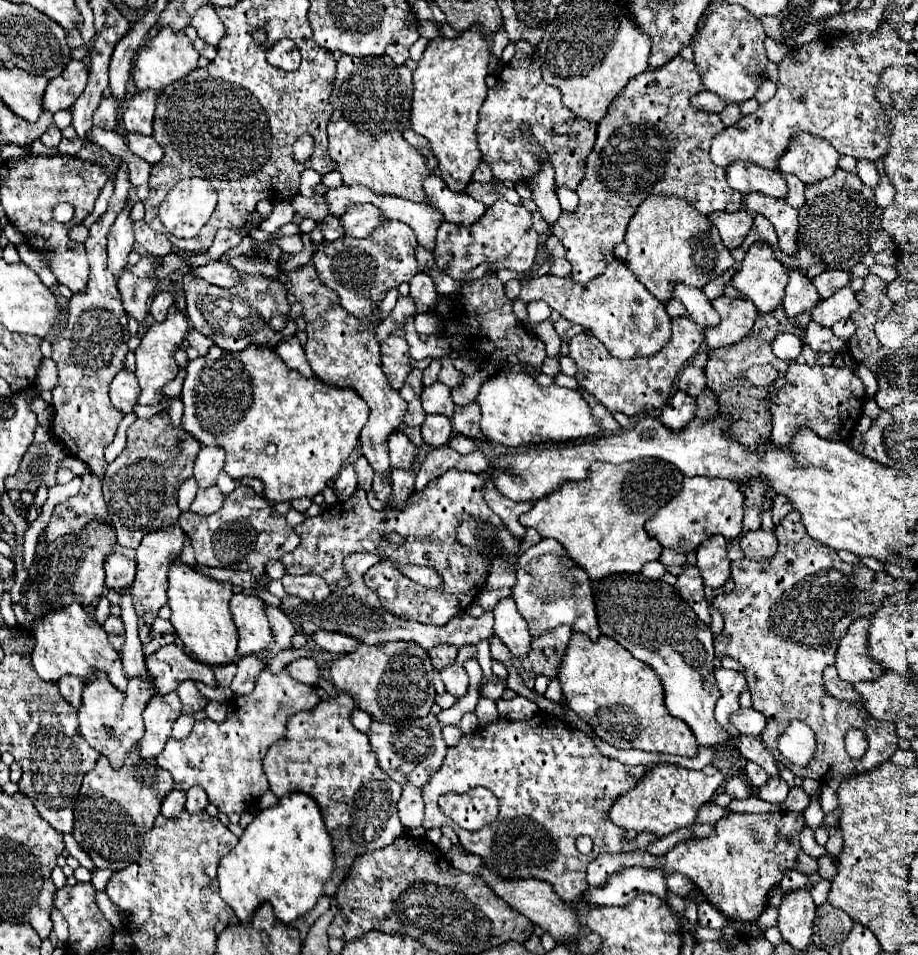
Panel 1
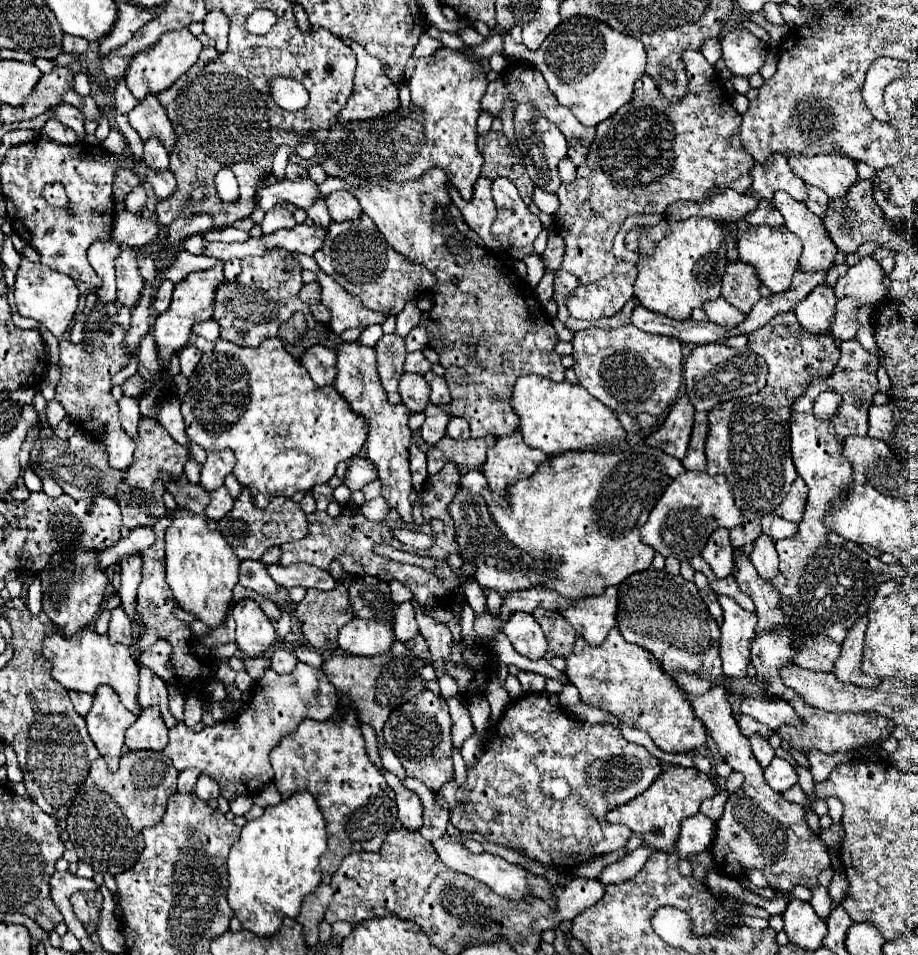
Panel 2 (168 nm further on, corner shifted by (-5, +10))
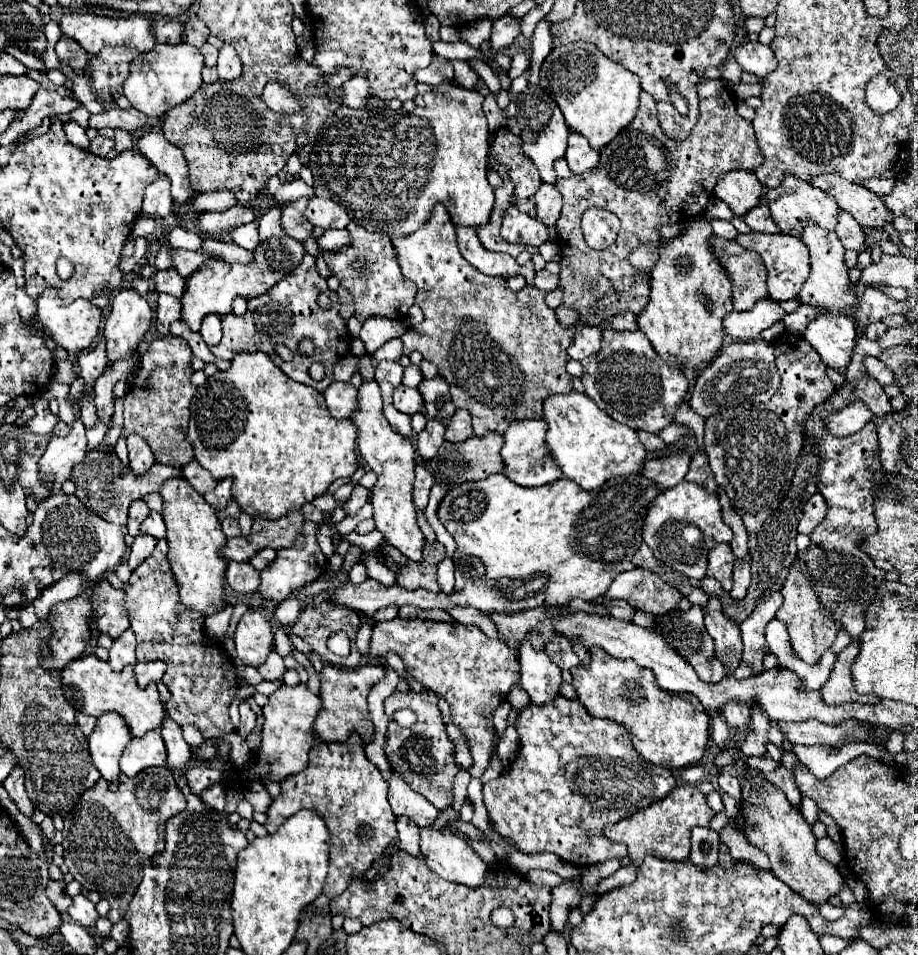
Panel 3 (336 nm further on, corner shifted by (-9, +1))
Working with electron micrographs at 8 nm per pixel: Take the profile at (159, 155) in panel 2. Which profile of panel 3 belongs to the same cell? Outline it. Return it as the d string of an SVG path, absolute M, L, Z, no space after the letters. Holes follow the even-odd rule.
M159 173L159 177L145 189L143 211L151 215L167 217L171 213L171 203L173 203L173 197L169 193L169 179L167 175Z

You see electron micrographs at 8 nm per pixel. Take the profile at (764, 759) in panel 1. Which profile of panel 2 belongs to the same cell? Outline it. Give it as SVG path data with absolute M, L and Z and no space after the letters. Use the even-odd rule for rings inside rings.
M741 714L739 716L739 728L741 728L741 732L743 732L743 736L751 736L751 734L761 734L761 736L765 736L765 738L769 738L773 732L769 730L769 728L765 728L763 724L759 724L757 720L753 720L751 716L745 716L745 714Z

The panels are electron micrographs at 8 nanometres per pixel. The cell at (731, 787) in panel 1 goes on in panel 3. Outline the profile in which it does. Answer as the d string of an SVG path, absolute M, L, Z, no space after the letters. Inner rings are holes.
M721 773L719 779L717 779L717 783L719 783L719 789L721 789L721 791L725 791L725 793L729 793L731 797L735 797L737 801L741 801L741 787L739 787L739 779L737 779L737 777Z

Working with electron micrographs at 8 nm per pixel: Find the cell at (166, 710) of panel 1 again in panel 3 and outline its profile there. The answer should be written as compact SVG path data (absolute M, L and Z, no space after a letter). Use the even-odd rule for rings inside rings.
M149 731L143 737L135 737L121 757L121 773L133 777L139 771L153 767L153 765L165 765L167 763L167 749L161 733Z

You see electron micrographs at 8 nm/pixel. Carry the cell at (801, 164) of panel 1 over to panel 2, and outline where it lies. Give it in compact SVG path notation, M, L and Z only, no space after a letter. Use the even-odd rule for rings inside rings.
M811 156L811 158L789 158L789 164L797 176L807 184L821 188L831 198L845 198L849 188L859 180L853 160L847 156Z

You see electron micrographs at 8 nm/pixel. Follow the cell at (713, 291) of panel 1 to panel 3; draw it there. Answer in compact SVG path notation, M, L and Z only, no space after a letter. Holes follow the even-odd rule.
M713 219L711 221L711 225L713 225L713 233L717 235L717 237L725 237L725 239L735 239L739 233L737 233L737 229L729 223L729 221L721 221L721 219Z

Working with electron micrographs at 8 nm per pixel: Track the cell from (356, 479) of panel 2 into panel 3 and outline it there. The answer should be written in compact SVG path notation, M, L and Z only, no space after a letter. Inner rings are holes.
M355 485L349 501L345 503L345 511L347 513L357 513L367 503L367 499L369 499L369 491L365 487L361 487L361 485Z

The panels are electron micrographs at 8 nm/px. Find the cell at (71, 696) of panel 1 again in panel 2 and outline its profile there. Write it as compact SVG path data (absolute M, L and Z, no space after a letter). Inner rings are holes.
M69 692L69 698L77 710L79 716L87 716L89 708L91 708L91 702L93 702L93 696L91 694L79 694L79 692Z

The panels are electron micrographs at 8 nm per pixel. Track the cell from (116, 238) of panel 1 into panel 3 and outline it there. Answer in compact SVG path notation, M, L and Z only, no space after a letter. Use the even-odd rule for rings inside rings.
M133 287L119 289L111 303L111 315L105 321L107 359L117 361L137 349L151 325L151 307Z

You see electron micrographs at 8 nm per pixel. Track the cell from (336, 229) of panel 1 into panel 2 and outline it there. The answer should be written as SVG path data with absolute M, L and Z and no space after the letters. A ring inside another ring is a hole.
M317 200L315 204L311 204L309 210L305 210L307 216L317 224L317 226L323 226L327 228L331 224L331 216L329 216L329 210L325 208L325 202L323 200Z

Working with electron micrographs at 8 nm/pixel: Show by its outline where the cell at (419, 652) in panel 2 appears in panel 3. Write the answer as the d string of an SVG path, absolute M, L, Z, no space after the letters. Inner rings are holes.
M391 619L377 621L369 641L367 661L379 661L387 653L397 653L409 675L415 677L423 687L445 697L451 705L453 721L465 729L463 735L469 739L473 765L469 767L471 777L481 777L489 765L489 749L493 747L493 711L505 701L511 687L519 681L519 665L515 655L503 641L487 639L477 625L461 623L439 623L425 619Z

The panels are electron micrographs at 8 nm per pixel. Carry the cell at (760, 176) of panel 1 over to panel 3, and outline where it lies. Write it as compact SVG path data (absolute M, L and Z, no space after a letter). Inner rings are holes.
M785 177L785 181L777 187L777 189L769 189L767 191L767 201L769 201L769 209L771 209L771 217L773 221L779 225L779 229L783 233L795 235L799 237L801 233L801 225L805 225L807 219L813 219L817 225L821 225L823 229L833 231L835 223L837 223L837 209L839 205L833 201L833 197L829 197L829 193L823 193L821 189L813 187L807 181L801 181L799 177Z

